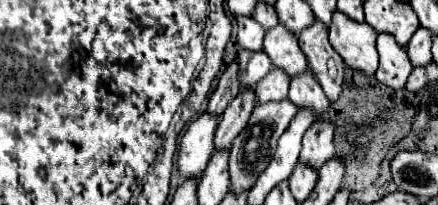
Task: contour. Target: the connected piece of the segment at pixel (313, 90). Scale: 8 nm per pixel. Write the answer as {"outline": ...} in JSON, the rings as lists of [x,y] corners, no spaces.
{"outline":[[[305,70],[301,76],[293,76],[289,88],[289,100],[299,108],[313,108],[319,114],[317,120],[321,120],[331,106],[325,92],[321,92],[321,84],[313,80],[313,72],[309,70]]]}

